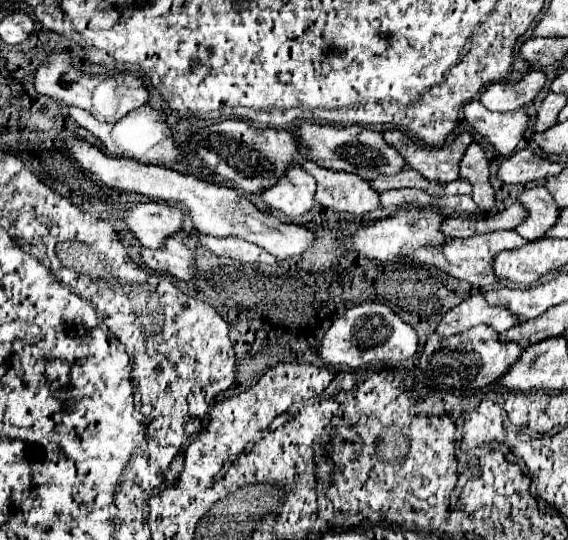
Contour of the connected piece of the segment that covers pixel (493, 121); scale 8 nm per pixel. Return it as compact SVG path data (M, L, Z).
M479 100L469 102L465 108L465 120L503 154L509 156L523 140L529 126L529 116L523 108L513 112L491 112Z

